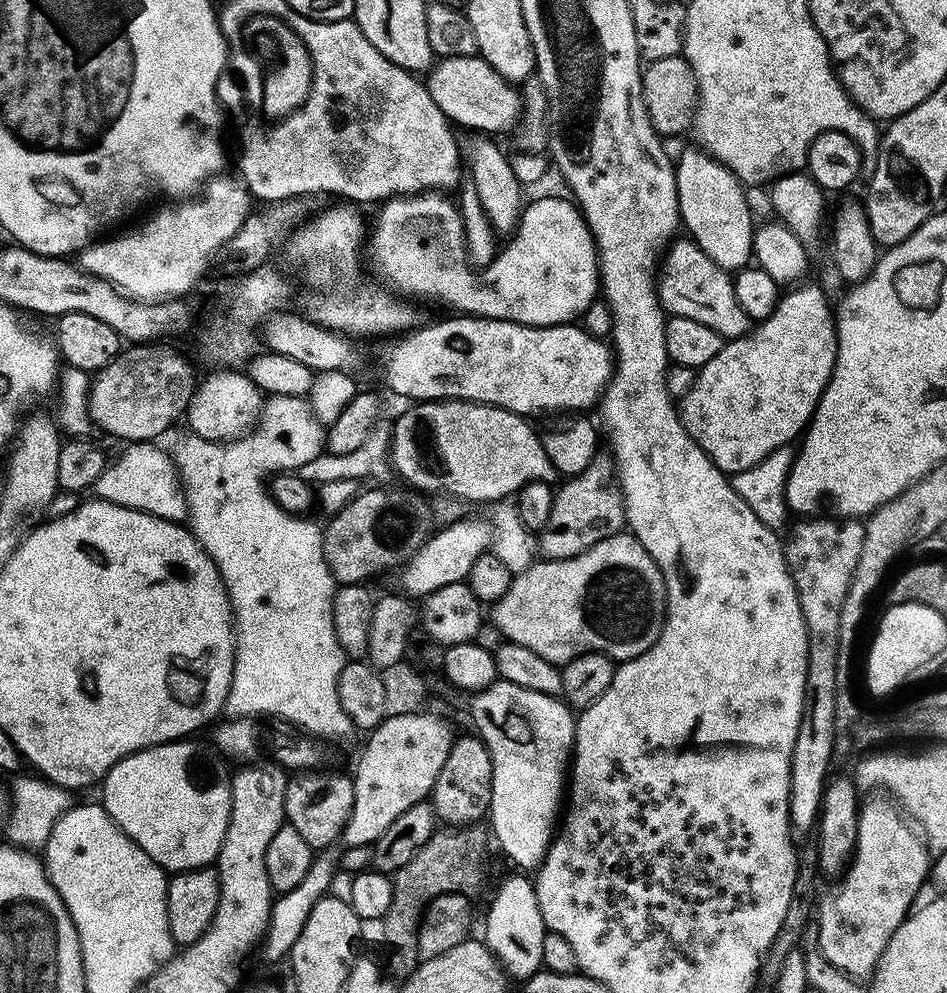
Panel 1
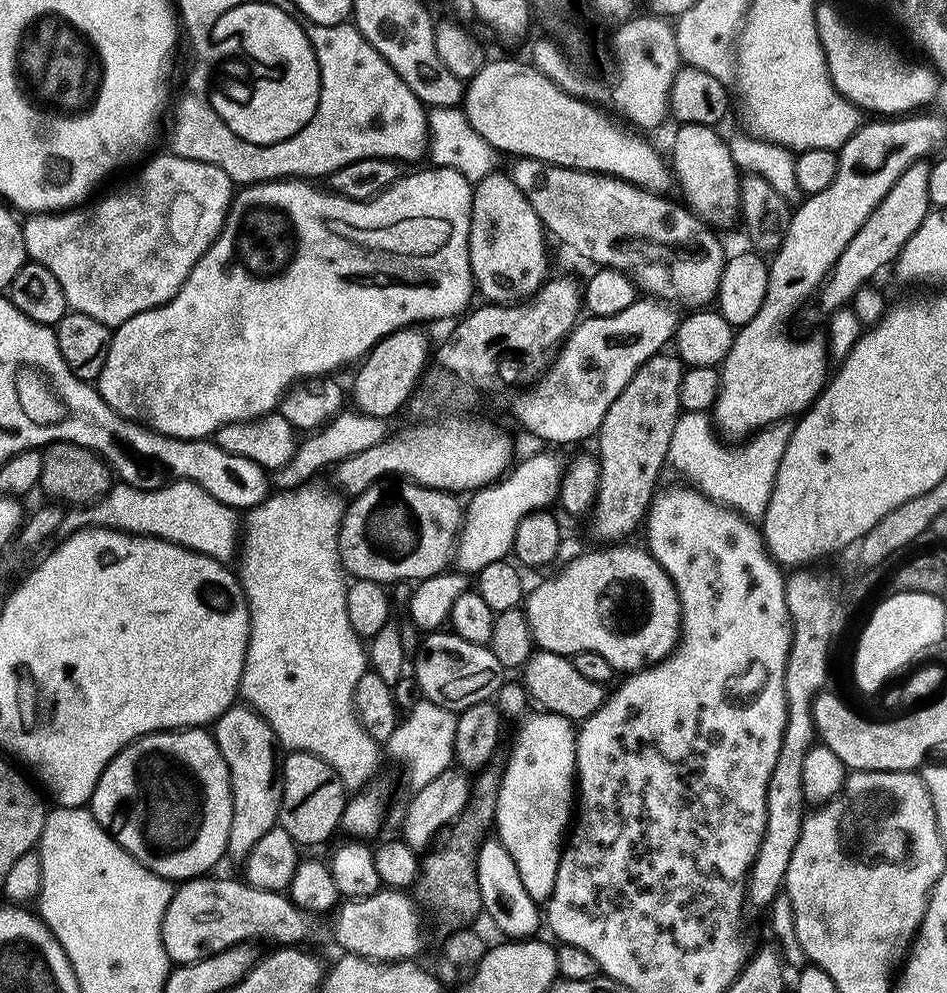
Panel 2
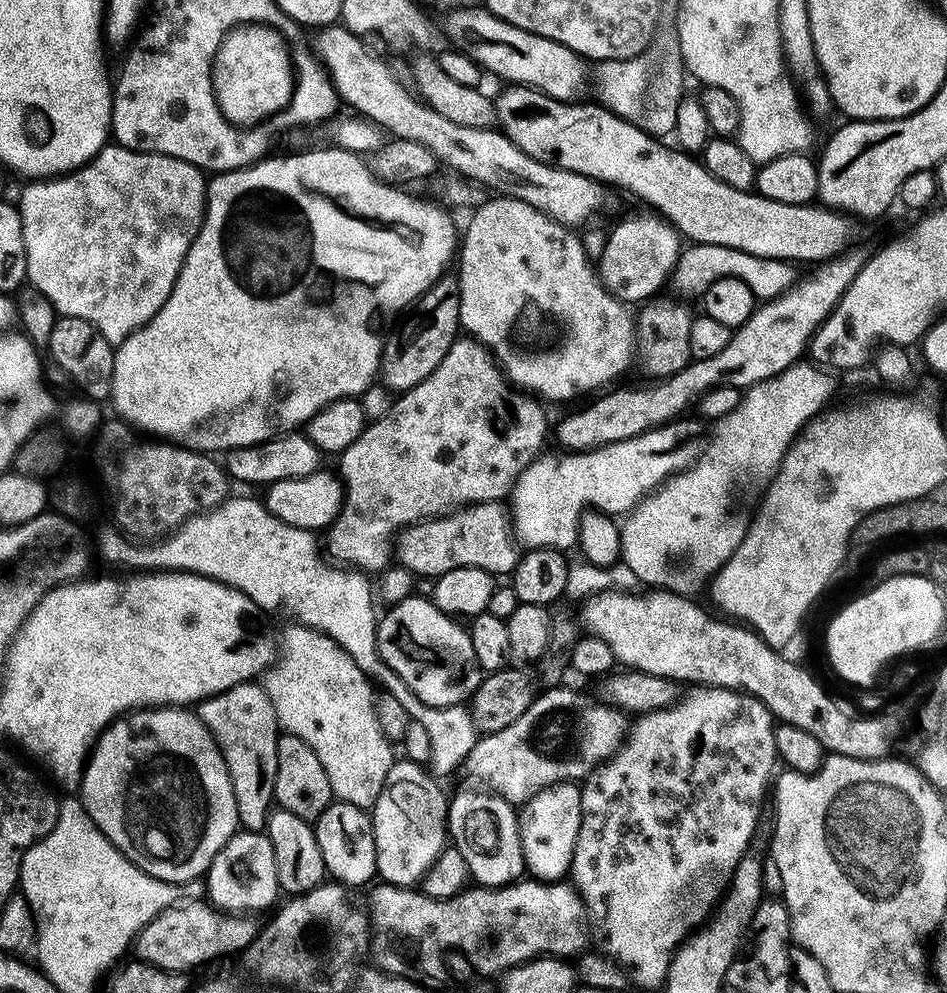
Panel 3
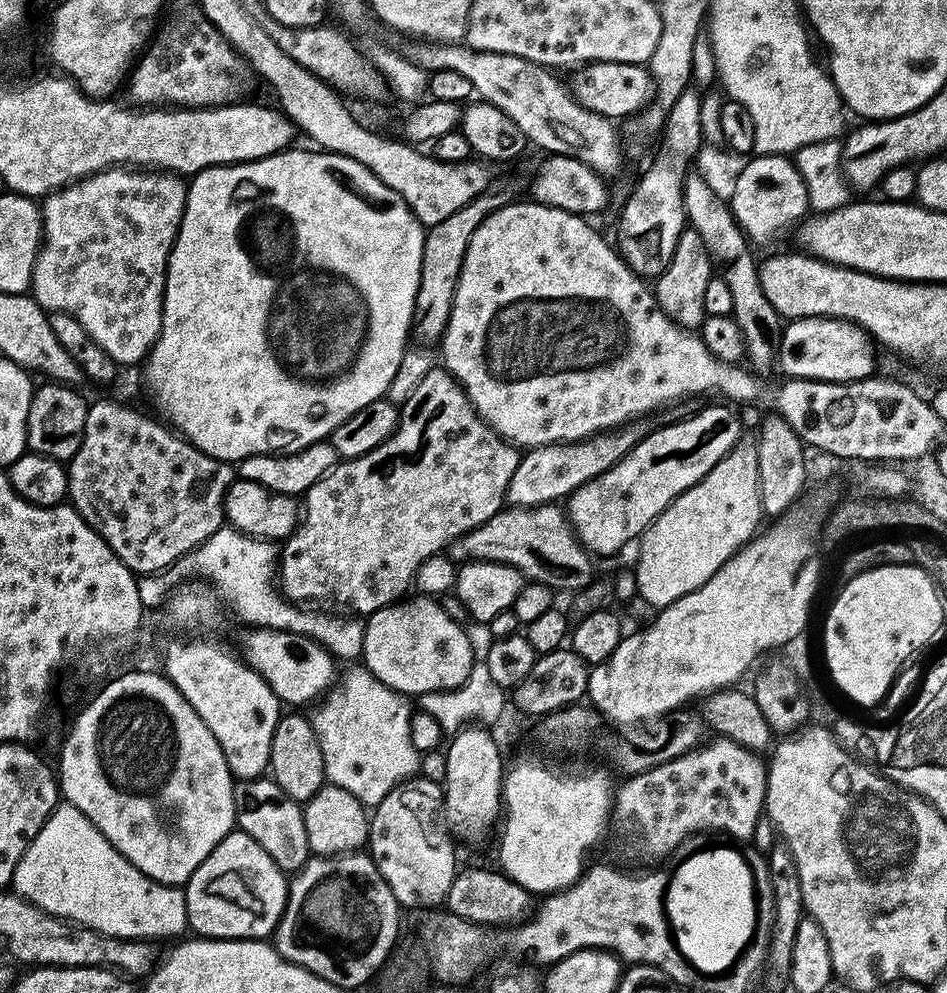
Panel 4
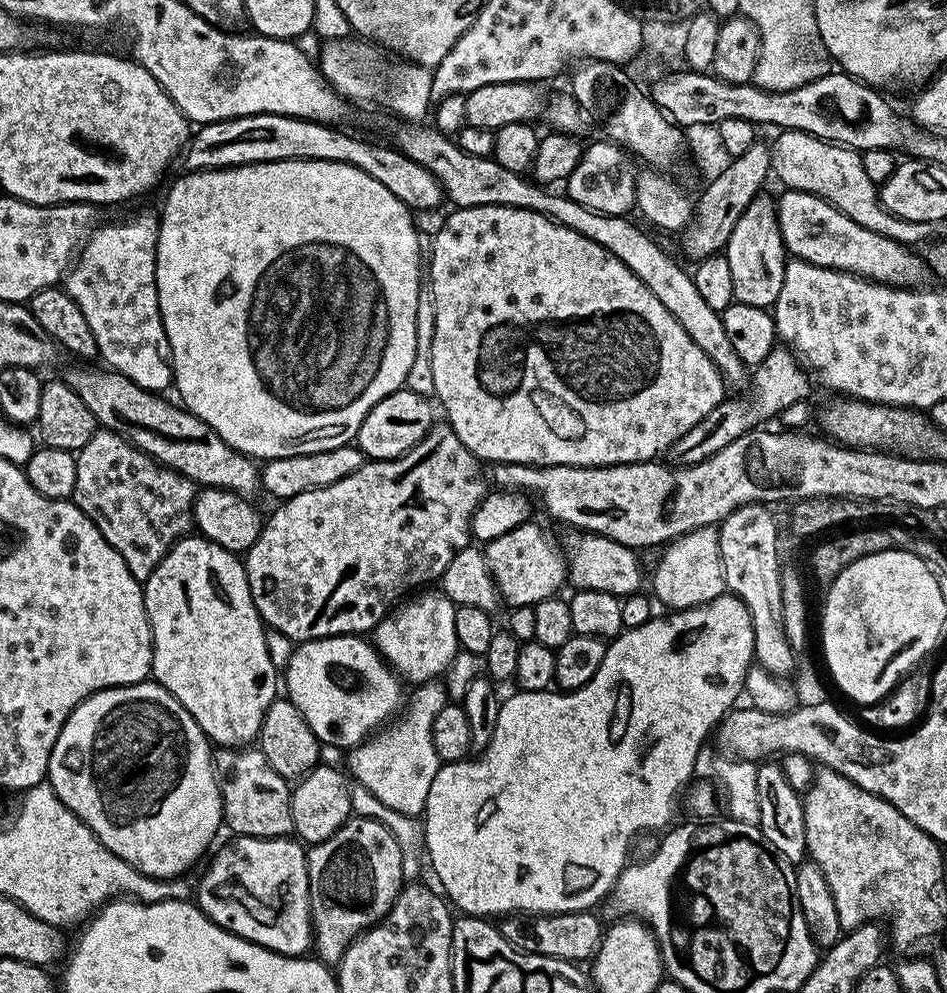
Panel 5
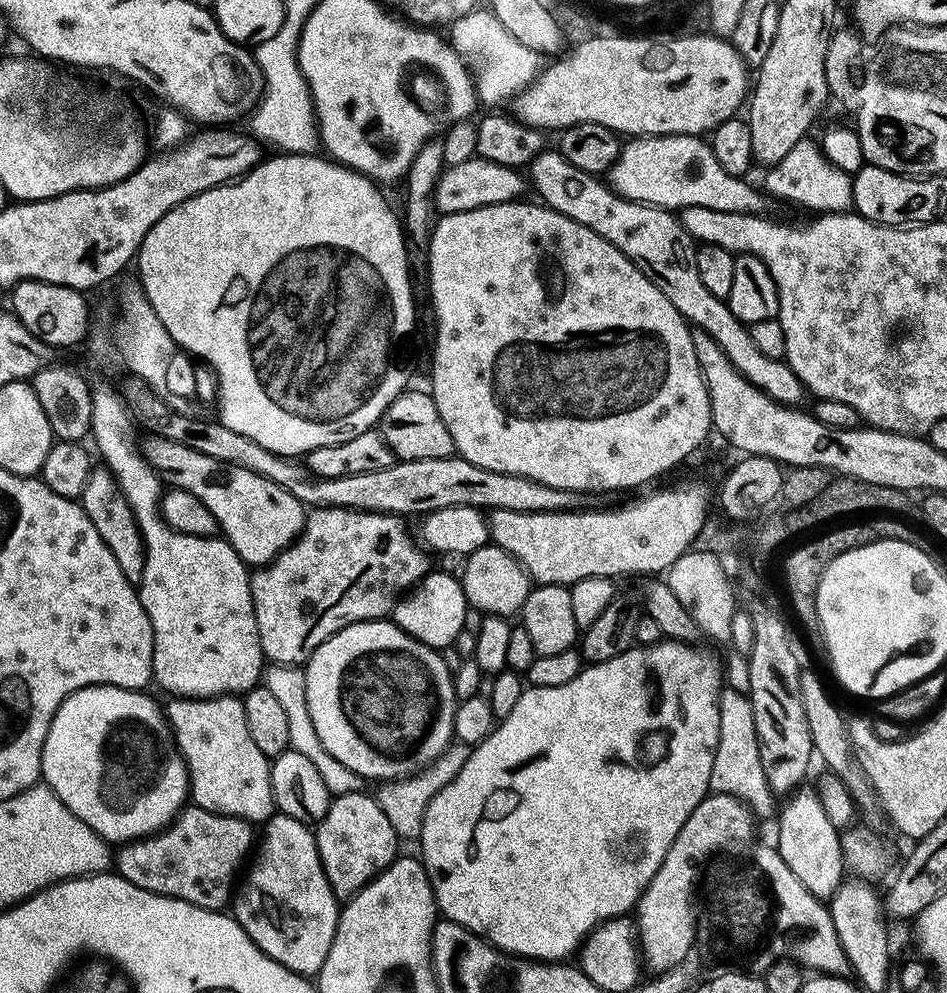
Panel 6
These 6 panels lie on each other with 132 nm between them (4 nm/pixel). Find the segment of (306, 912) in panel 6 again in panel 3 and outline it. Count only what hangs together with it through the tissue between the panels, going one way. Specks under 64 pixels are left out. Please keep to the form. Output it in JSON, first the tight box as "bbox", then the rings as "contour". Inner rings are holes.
{"bbox":[206,831,280,914],"contour":[[[237,831],[226,842],[226,846],[218,850],[212,865],[208,867],[206,896],[212,907],[221,911],[257,914],[263,908],[271,909],[277,903],[276,896],[280,895],[280,883],[274,866],[274,846],[270,846],[270,838],[263,831]]]}

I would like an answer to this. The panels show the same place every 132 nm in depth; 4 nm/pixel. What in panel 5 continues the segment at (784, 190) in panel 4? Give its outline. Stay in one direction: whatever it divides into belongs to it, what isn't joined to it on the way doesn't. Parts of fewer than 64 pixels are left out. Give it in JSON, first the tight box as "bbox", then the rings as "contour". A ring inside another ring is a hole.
{"bbox":[723,194,788,308],"contour":[[[758,194],[746,206],[742,218],[734,226],[723,255],[730,262],[733,275],[735,301],[758,308],[773,307],[785,284],[785,266],[788,255],[782,242],[780,227],[776,221],[776,205],[773,197]]]}

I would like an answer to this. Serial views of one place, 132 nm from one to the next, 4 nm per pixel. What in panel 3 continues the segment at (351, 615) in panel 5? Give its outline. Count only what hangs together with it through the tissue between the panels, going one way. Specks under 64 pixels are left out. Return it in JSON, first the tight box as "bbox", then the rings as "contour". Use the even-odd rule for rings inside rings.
{"bbox":[327,338,550,574],"contour":[[[458,338],[450,346],[450,350],[447,351],[442,362],[439,362],[438,368],[429,377],[424,378],[412,389],[399,393],[393,399],[389,412],[379,420],[371,421],[360,437],[347,449],[339,453],[340,468],[338,467],[338,475],[344,482],[344,504],[340,508],[340,515],[332,521],[327,529],[327,555],[341,565],[351,566],[365,574],[379,574],[389,567],[390,561],[393,559],[394,548],[392,543],[398,530],[408,528],[411,524],[418,524],[421,520],[430,520],[434,516],[443,516],[444,513],[458,508],[466,508],[470,504],[481,504],[491,500],[503,501],[511,493],[516,479],[530,466],[536,457],[541,455],[542,449],[540,447],[543,446],[544,439],[547,436],[549,439],[550,424],[548,428],[548,420],[544,417],[544,412],[540,407],[542,407],[542,404],[539,399],[528,394],[521,394],[510,387],[509,381],[498,367],[492,353],[483,344],[479,344],[477,340],[471,338]]]}

